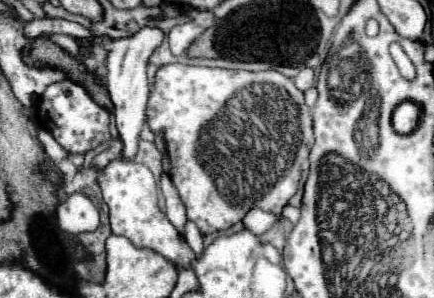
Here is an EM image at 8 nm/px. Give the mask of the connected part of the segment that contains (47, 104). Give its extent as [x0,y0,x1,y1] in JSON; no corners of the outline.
[40,79,110,153]

